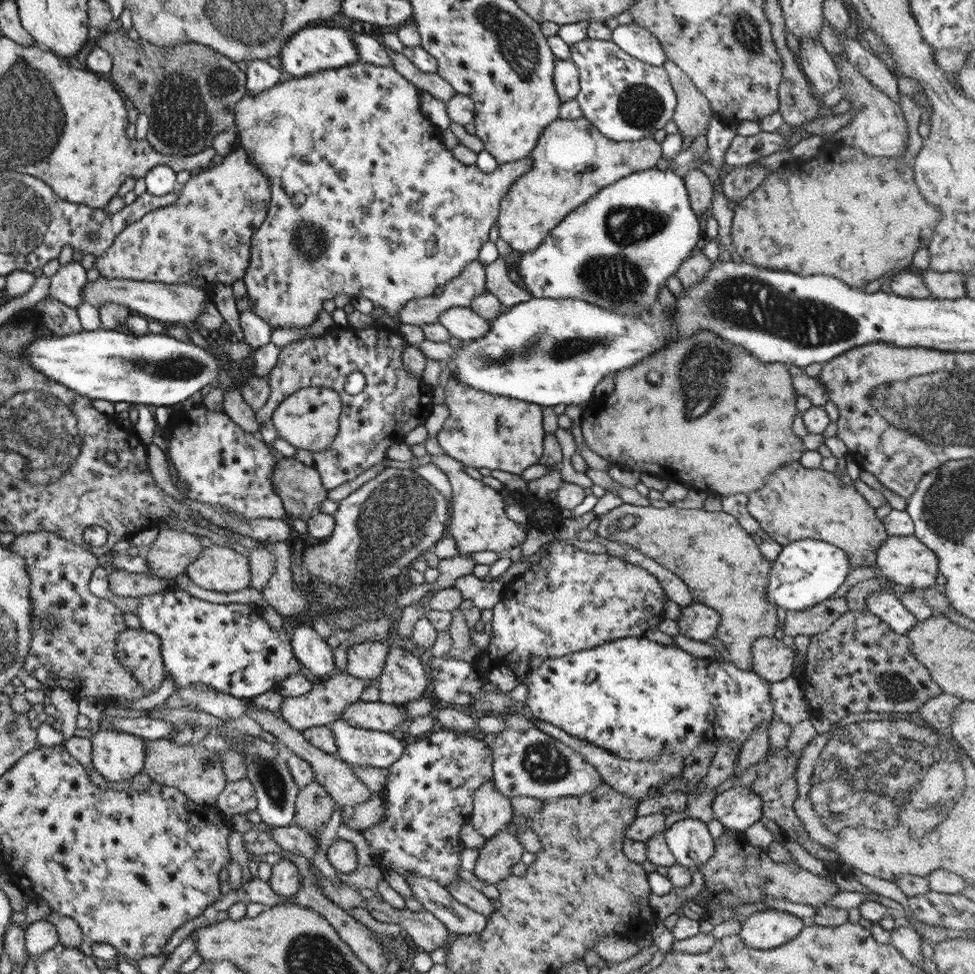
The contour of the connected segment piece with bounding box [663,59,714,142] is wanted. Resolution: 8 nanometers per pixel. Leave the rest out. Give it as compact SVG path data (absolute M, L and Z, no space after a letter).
M666 59L663 67L668 73L671 85L677 96L677 105L673 114L679 133L691 136L693 142L698 136L706 134L708 123L714 112L709 100L695 87L690 77L674 62Z

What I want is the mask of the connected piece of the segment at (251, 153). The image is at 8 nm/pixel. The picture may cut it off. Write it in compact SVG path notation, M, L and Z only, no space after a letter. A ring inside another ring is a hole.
M358 62L342 68L322 70L316 74L288 78L258 94L247 92L235 108L235 132L237 147L242 147L251 161L270 178L271 203L264 222L252 235L251 257L244 275L247 295L254 302L254 314L264 319L271 328L309 327L322 311L322 304L339 294L360 295L371 300L376 307L386 310L400 324L398 311L405 302L433 294L438 286L444 286L456 278L473 260L479 258L482 245L488 242L492 224L497 222L502 197L518 176L531 167L531 155L514 162L498 165L493 173L482 172L475 164L466 166L454 158L453 152L441 142L442 131L434 126L421 111L418 89L392 67Z

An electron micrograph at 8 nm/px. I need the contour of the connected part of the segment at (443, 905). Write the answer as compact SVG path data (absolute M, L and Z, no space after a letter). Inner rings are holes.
M417 873L405 880L410 885L415 900L427 912L440 919L450 933L457 936L472 935L482 932L486 927L487 917L456 901L438 882L422 878Z

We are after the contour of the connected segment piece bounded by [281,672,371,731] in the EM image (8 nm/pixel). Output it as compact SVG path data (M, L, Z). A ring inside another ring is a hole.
M347 672L333 673L331 677L319 684L315 684L310 692L296 697L283 697L281 704L281 717L298 731L306 730L313 726L329 726L335 720L341 718L343 710L361 697L361 694L371 684L364 679L352 676Z

